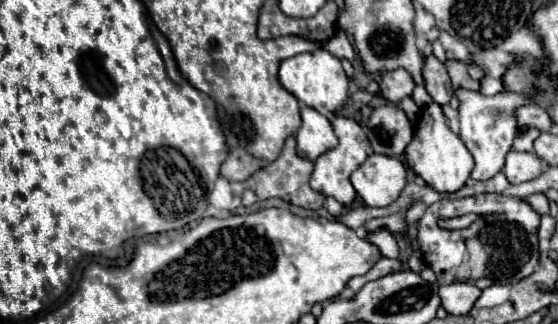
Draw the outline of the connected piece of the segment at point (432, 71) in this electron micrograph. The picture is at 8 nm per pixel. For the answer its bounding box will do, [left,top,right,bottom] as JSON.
[423,54,453,104]

